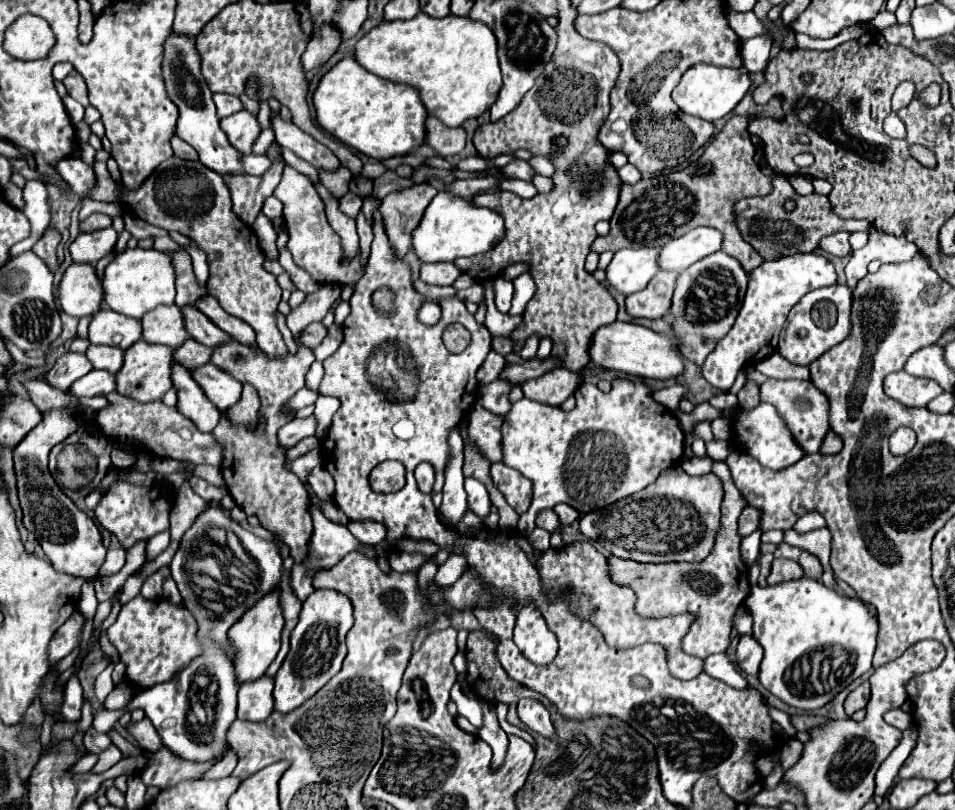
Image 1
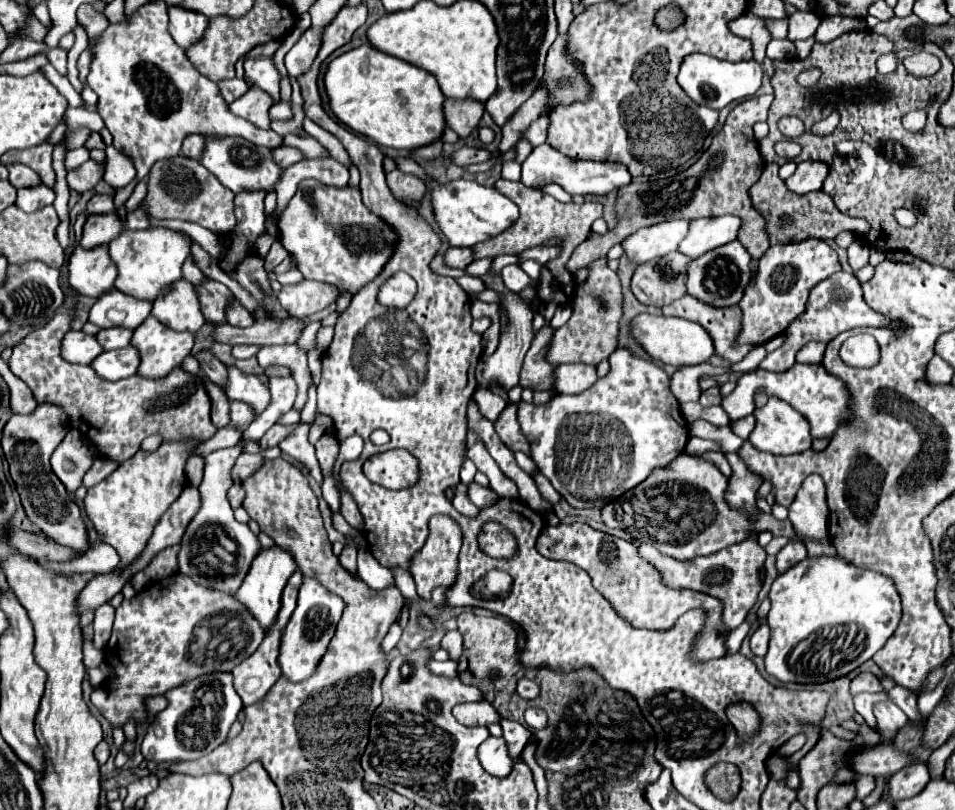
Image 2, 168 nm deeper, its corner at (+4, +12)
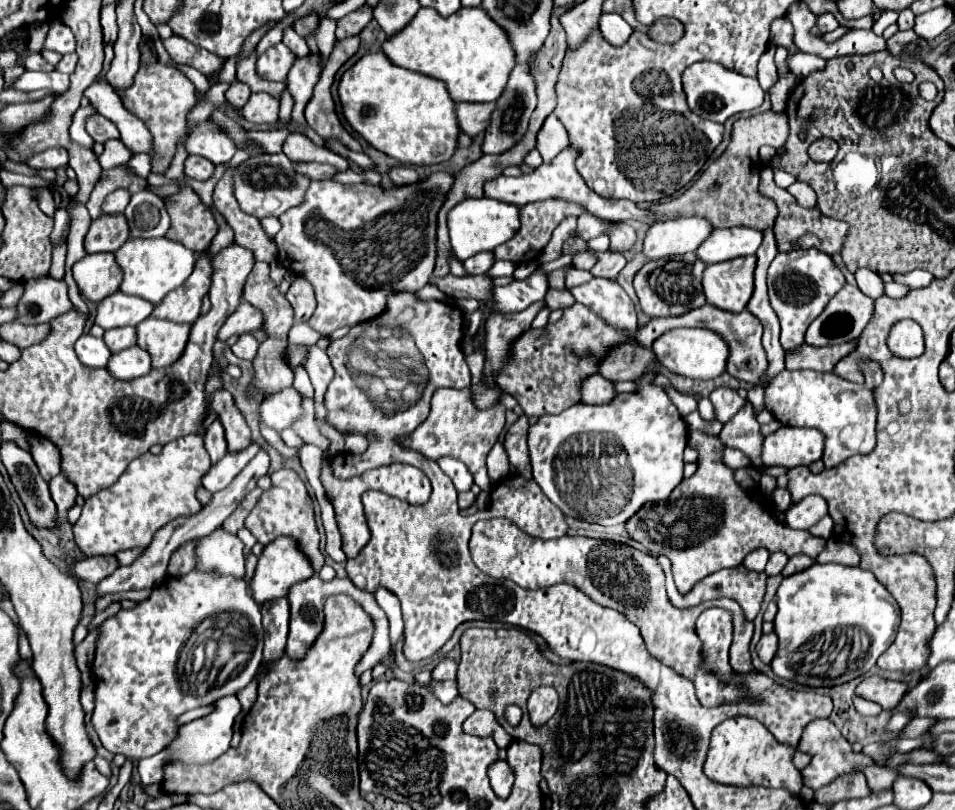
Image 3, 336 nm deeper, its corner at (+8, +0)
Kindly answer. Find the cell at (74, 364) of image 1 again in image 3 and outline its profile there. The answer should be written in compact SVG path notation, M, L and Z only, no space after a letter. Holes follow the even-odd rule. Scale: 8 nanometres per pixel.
M82 335L76 341L74 351L76 351L76 357L80 359L80 363L86 367L104 367L112 355L112 353L108 353L108 347L102 339L96 339L90 335Z

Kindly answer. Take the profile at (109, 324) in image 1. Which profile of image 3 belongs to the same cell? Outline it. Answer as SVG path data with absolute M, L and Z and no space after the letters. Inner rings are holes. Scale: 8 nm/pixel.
M116 291L114 295L98 303L96 325L100 325L104 331L118 329L118 327L136 327L138 323L150 317L152 309L154 309L152 303Z

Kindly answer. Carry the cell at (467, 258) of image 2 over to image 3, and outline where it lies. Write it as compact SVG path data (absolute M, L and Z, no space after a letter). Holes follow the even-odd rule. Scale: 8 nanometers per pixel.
M484 251L484 253L472 255L462 265L464 265L464 269L466 269L468 275L484 275L494 265L494 255L490 251Z

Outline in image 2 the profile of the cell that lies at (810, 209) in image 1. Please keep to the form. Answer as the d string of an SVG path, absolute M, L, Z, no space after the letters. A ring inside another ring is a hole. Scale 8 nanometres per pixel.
M768 163L764 167L762 177L750 189L750 197L752 197L754 207L766 219L772 245L796 243L796 241L804 241L804 239L810 239L810 237L828 241L828 239L834 239L842 231L852 231L852 233L864 235L870 229L864 219L854 219L854 217L840 213L838 207L834 205L832 197L826 195L824 191L812 191L812 193L806 193L806 195L796 195L796 193L788 191L784 181L778 177L778 165L776 163Z

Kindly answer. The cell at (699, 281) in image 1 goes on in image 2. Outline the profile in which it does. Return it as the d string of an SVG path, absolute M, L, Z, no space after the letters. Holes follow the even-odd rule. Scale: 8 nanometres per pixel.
M732 241L732 243L726 243L724 247L704 253L702 257L694 259L688 265L688 283L686 283L688 295L698 297L716 307L736 305L742 299L744 289L752 277L750 259L752 259L750 253L746 251L746 247L740 241Z

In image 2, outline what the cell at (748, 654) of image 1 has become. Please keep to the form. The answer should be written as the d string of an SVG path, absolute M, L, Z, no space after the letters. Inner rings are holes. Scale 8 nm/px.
M760 625L756 629L756 633L752 635L752 639L750 639L752 653L764 657L766 655L766 649L768 649L768 639L770 639L770 627L768 625Z

